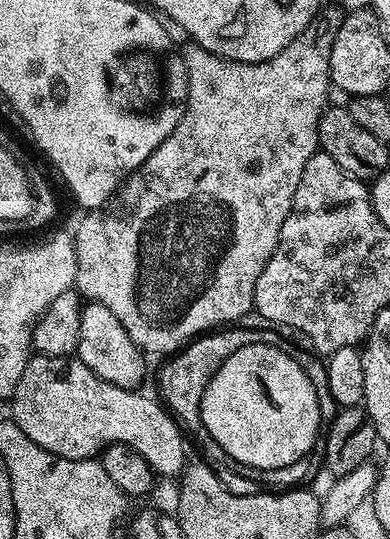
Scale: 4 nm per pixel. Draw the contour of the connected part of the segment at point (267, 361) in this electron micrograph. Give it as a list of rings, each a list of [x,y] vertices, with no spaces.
[[[249,344],[236,354],[232,354],[216,370],[214,377],[208,382],[202,399],[202,421],[208,434],[221,446],[235,465],[242,464],[243,469],[283,468],[292,466],[292,462],[307,459],[314,448],[314,443],[319,443],[318,427],[324,424],[320,414],[320,406],[316,402],[316,390],[300,370],[297,362],[290,357],[289,351],[278,346],[264,346],[263,344]]]

